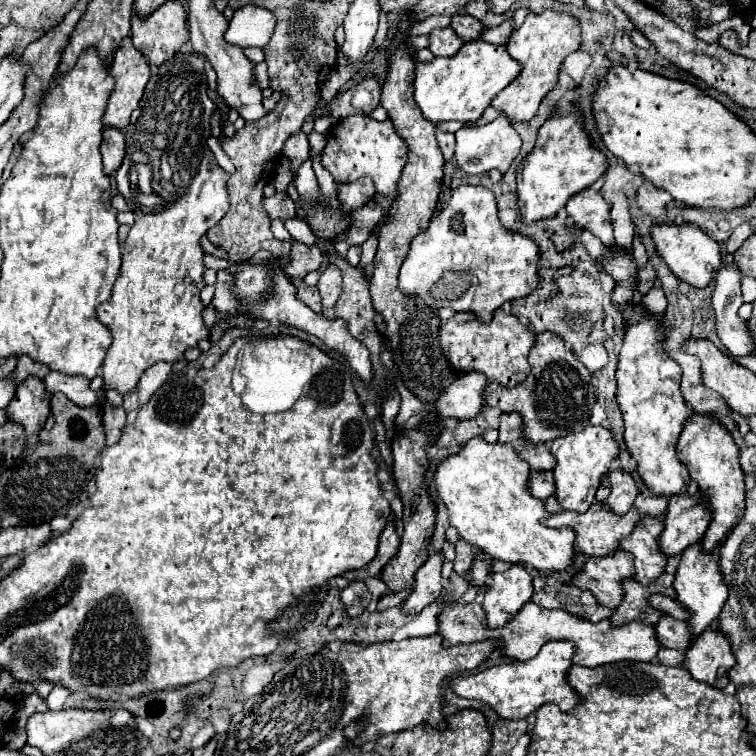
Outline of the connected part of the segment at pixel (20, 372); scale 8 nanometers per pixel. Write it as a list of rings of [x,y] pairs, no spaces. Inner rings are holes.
[[[22,356],[22,358],[18,360],[18,366],[16,366],[16,370],[14,370],[14,374],[16,374],[18,382],[26,380],[30,374],[44,378],[44,376],[48,376],[48,372],[50,372],[50,368],[44,368],[44,364],[40,364],[40,362],[32,360],[30,356]]]

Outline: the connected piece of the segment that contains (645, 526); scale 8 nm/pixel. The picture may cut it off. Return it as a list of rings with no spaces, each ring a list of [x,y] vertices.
[[[642,516],[636,524],[634,532],[620,542],[620,548],[632,552],[636,556],[636,580],[644,586],[654,582],[668,566],[668,556],[662,554],[658,538],[662,534],[664,524],[658,518]]]

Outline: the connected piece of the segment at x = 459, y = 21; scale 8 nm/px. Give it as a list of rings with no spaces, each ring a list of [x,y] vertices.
[[[454,16],[452,18],[452,28],[458,32],[458,36],[468,42],[468,40],[478,40],[482,36],[482,32],[486,30],[484,24],[480,24],[480,20],[472,18],[472,16]]]

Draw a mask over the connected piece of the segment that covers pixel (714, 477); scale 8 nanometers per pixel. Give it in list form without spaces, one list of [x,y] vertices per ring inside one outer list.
[[[696,412],[684,422],[684,432],[680,434],[678,440],[678,458],[682,460],[682,464],[688,468],[690,478],[698,482],[700,492],[706,496],[710,510],[712,510],[712,522],[702,538],[704,548],[708,552],[714,552],[722,538],[726,538],[726,534],[740,522],[740,518],[744,516],[744,470],[740,466],[740,450],[732,438],[732,434],[714,418],[714,416],[698,416]]]

